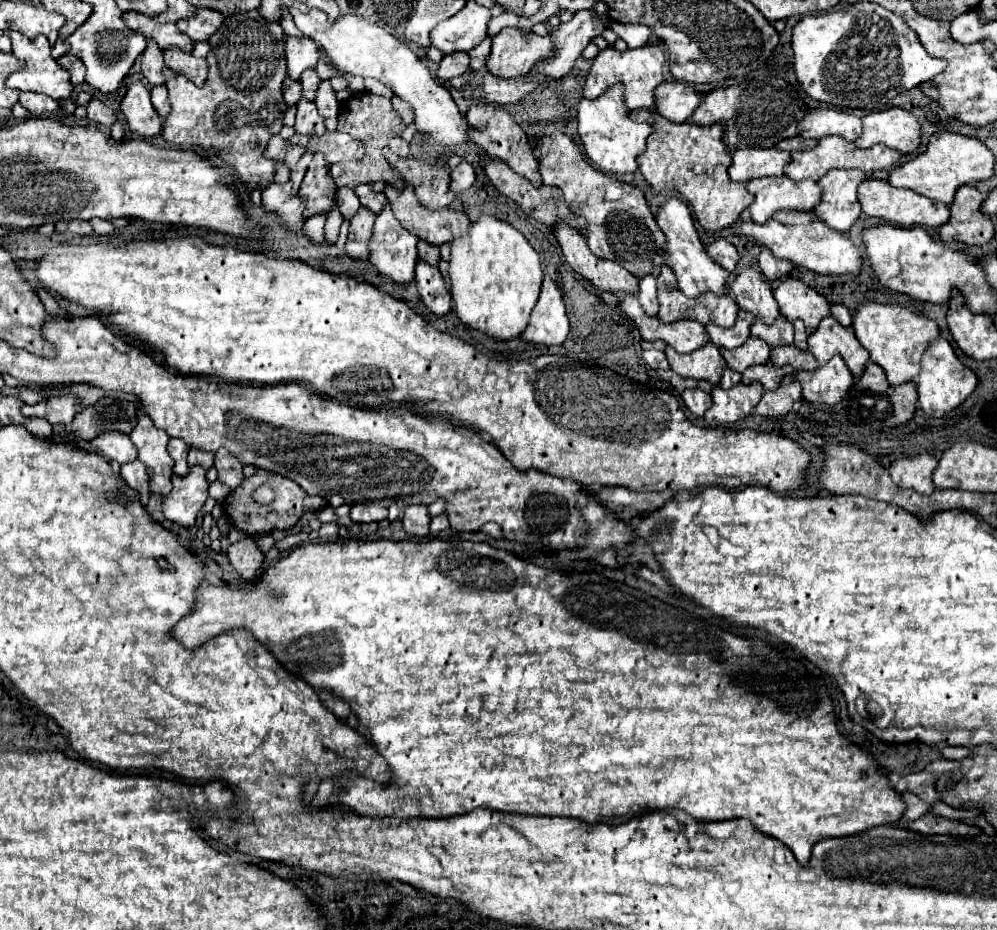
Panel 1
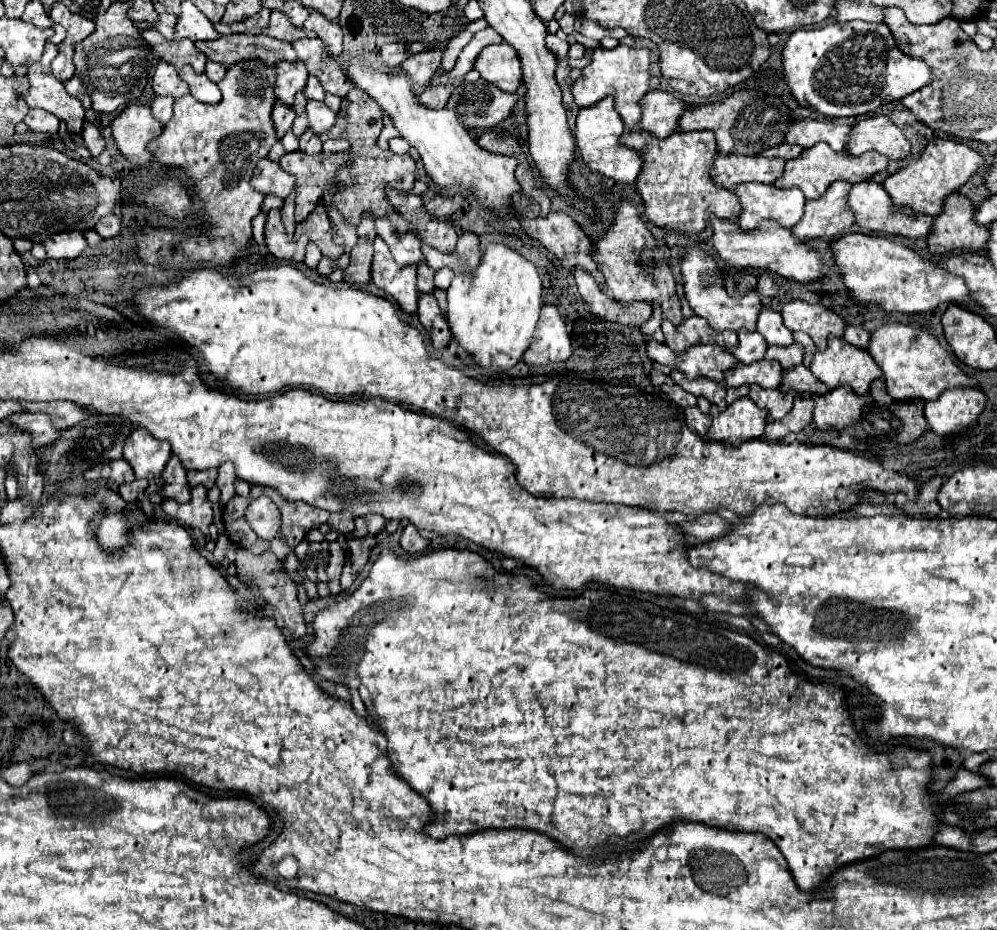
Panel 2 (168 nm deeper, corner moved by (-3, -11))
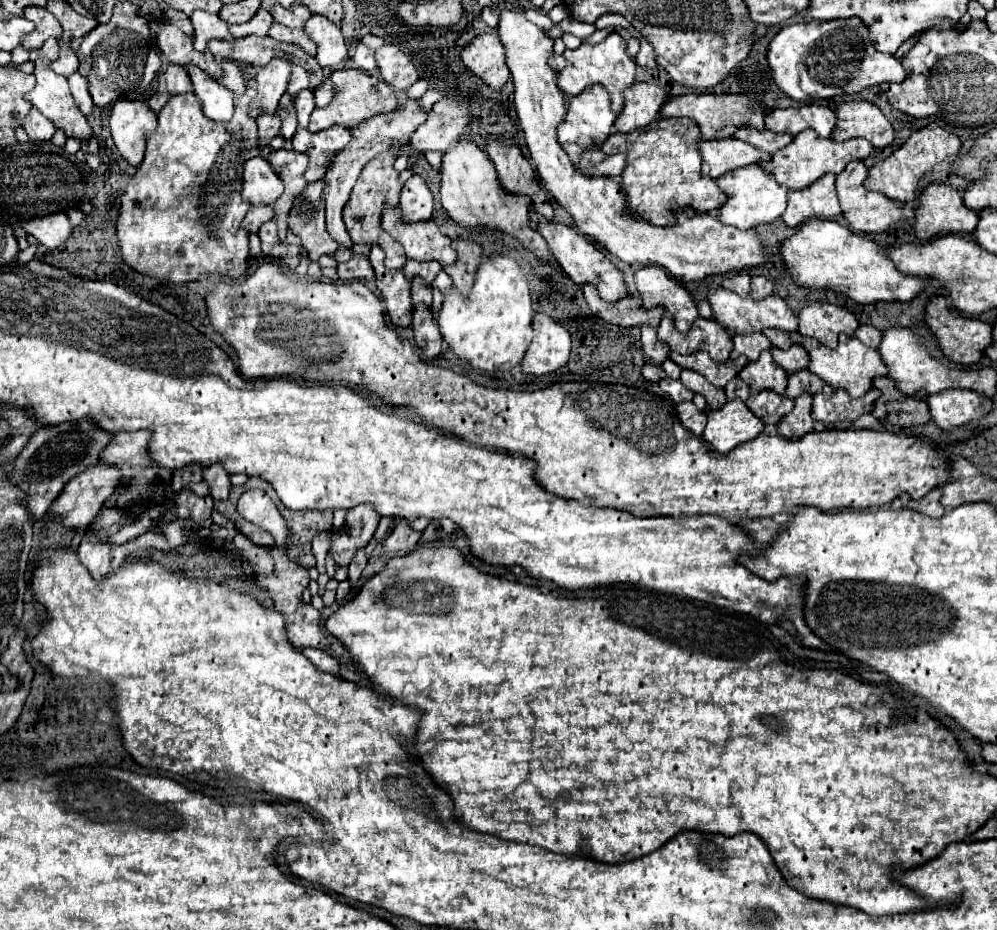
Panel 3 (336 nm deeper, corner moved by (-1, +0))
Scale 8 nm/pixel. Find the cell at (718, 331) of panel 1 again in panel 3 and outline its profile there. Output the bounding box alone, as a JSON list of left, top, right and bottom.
[731,333,769,361]

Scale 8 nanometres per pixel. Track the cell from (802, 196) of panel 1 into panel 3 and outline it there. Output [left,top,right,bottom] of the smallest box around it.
[717,165,787,229]

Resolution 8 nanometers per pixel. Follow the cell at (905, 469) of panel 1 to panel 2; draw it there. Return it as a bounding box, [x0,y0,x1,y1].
[897,476,943,516]

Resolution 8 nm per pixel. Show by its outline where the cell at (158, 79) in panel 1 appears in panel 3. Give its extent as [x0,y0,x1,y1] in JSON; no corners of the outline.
[159,65,193,93]

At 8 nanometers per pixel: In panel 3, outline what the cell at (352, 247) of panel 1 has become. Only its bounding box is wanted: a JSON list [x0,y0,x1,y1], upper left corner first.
[337,255,375,281]

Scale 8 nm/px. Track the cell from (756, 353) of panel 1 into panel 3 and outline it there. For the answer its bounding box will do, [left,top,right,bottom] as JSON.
[739,349,787,395]

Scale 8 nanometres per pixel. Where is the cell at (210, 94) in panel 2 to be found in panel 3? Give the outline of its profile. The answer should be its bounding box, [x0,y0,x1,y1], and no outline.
[187,67,235,121]

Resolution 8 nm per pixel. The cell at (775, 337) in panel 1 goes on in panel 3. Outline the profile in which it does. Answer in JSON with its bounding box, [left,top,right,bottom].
[771,345,809,375]

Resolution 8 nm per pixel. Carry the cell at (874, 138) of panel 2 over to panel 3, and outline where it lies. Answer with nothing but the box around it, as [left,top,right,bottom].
[831,101,895,149]

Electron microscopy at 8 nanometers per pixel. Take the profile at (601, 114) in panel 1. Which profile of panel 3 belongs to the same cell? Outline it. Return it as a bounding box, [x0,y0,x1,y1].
[557,85,625,177]

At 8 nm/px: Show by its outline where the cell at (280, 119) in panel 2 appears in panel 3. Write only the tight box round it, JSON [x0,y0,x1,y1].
[257,115,281,149]

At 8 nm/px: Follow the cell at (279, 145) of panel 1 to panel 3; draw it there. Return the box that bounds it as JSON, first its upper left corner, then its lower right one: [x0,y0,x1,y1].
[243,157,283,205]

